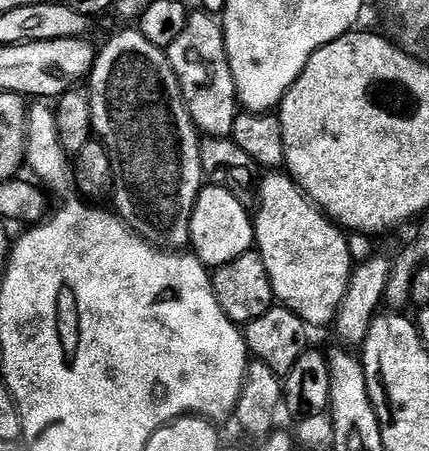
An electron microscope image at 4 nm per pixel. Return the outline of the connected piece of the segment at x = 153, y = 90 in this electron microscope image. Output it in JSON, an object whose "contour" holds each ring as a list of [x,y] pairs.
{"contour":[[[140,29],[125,30],[115,35],[105,47],[100,47],[87,77],[87,87],[93,117],[92,133],[105,143],[113,161],[111,202],[117,205],[116,213],[130,230],[146,242],[170,252],[184,251],[189,246],[193,205],[197,203],[197,195],[203,185],[202,135],[193,138],[198,128],[171,68],[168,53],[145,39]]]}

